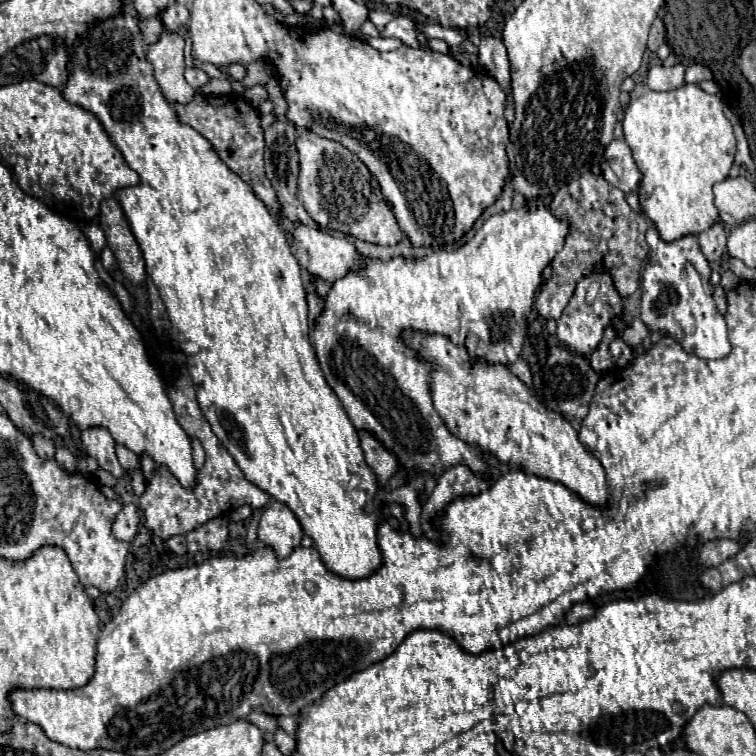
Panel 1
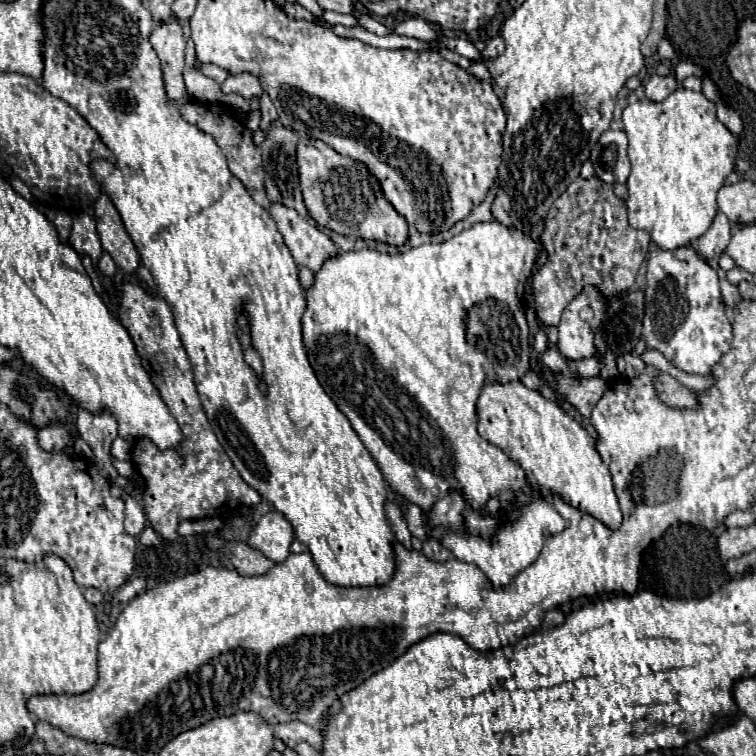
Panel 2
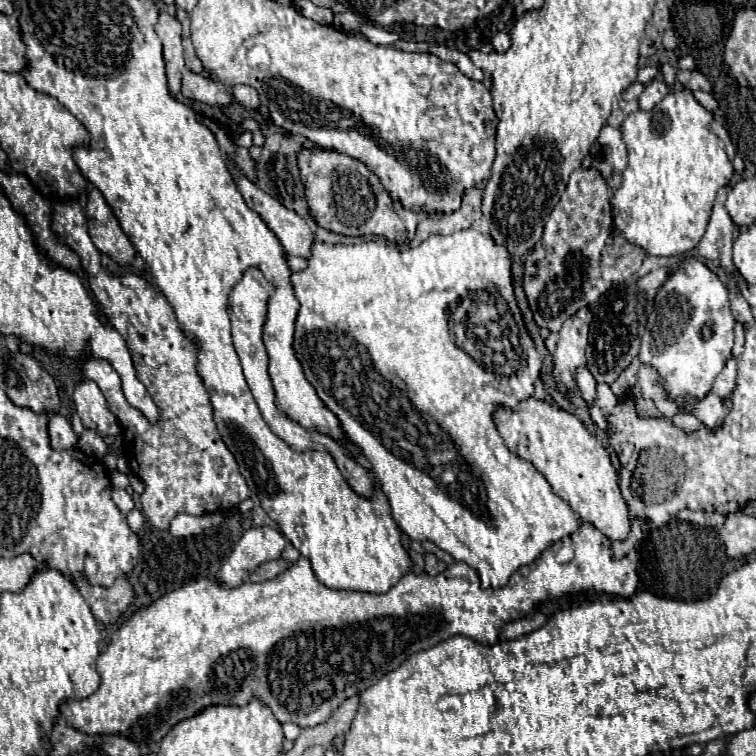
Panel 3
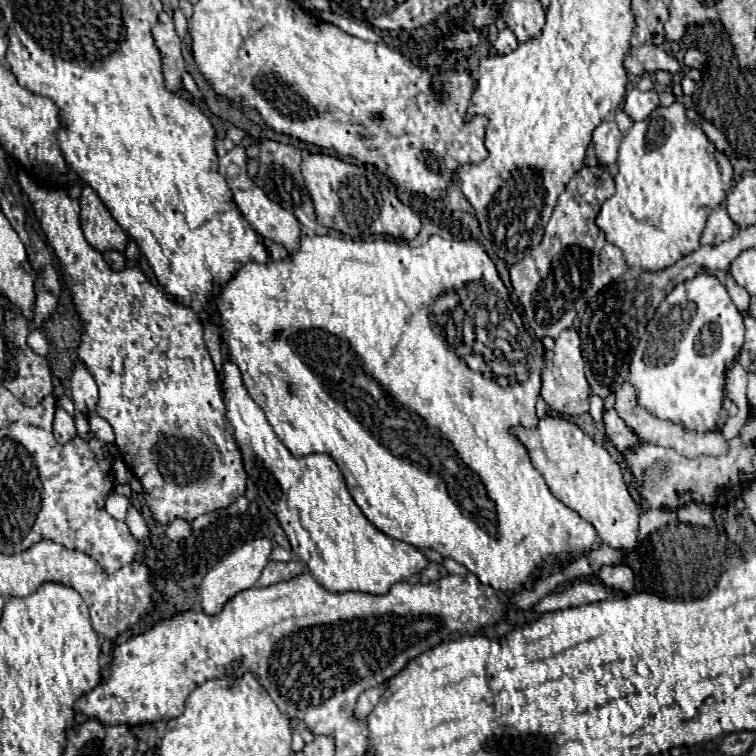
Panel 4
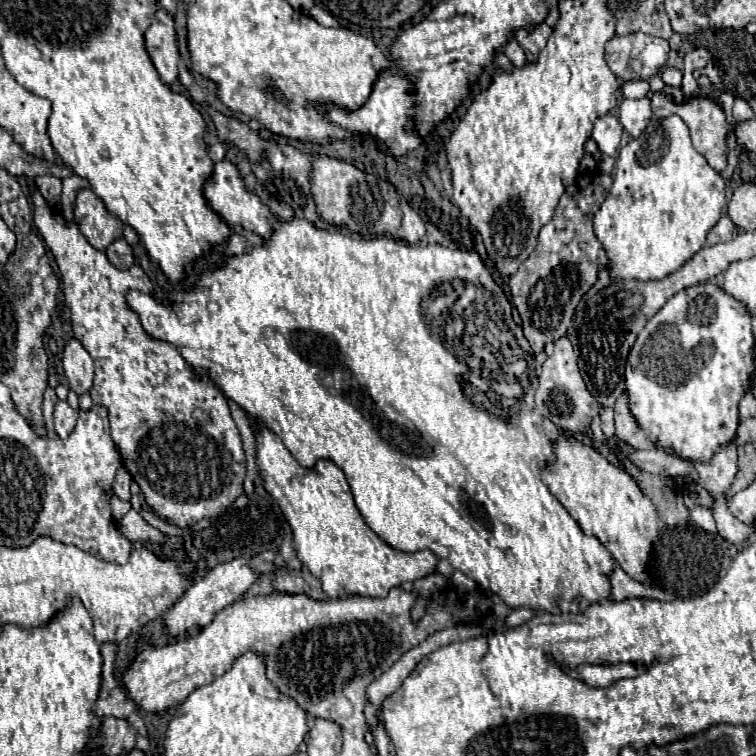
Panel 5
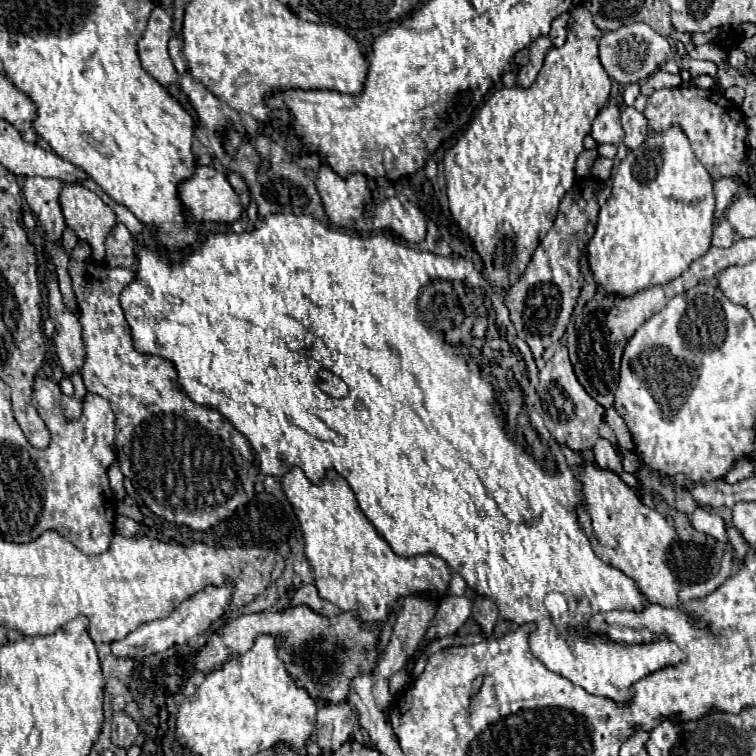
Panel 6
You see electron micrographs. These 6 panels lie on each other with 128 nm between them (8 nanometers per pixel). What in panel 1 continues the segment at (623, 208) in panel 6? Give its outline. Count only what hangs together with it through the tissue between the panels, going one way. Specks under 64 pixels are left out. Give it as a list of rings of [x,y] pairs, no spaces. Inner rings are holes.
[[[682,84],[680,88],[668,92],[648,90],[626,108],[624,140],[632,148],[634,160],[642,172],[638,192],[642,214],[656,224],[662,240],[672,242],[680,236],[700,234],[718,220],[712,186],[728,178],[736,154],[736,136],[730,120],[724,114],[724,100],[720,96],[704,92],[698,84]]]

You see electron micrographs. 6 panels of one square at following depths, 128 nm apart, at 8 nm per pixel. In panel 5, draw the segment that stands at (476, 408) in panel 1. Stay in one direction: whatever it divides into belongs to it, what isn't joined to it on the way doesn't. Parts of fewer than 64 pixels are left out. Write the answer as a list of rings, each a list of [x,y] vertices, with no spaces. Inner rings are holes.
[[[560,432],[554,446],[554,462],[540,468],[540,478],[560,500],[584,534],[596,536],[620,564],[620,568],[638,582],[648,582],[646,562],[652,542],[658,538],[658,518],[654,504],[640,492],[638,484],[616,464],[608,462],[594,446],[584,444]]]

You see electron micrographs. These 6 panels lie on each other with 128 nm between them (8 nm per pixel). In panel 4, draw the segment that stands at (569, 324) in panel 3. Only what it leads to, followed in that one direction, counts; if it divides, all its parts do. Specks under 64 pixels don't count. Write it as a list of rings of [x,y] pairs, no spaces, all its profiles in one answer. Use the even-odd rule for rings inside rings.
[[[566,328],[556,338],[554,358],[542,370],[542,390],[540,390],[540,394],[544,396],[546,404],[552,406],[562,416],[578,416],[578,414],[588,412],[590,386],[588,386],[586,376],[584,376],[584,360],[582,360],[580,336],[578,336],[578,330],[576,328]]]

